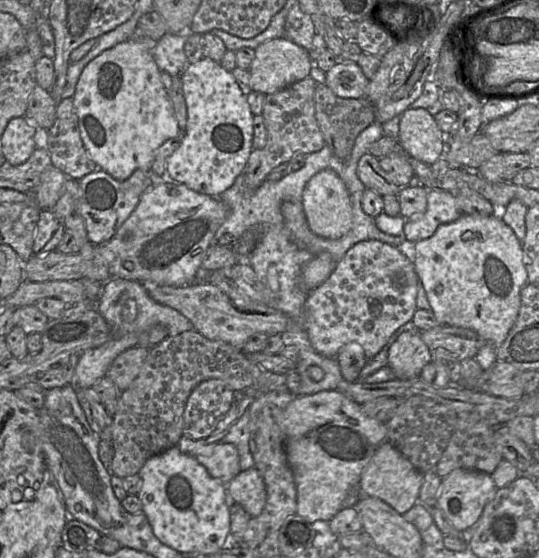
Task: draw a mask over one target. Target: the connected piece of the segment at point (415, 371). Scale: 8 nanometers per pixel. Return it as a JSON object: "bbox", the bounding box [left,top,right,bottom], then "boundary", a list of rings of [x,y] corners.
{"bbox":[387,325,431,380],"boundary":[[[413,325],[406,328],[388,350],[387,366],[392,370],[395,379],[408,380],[420,375],[422,368],[431,361],[429,349]]]}

